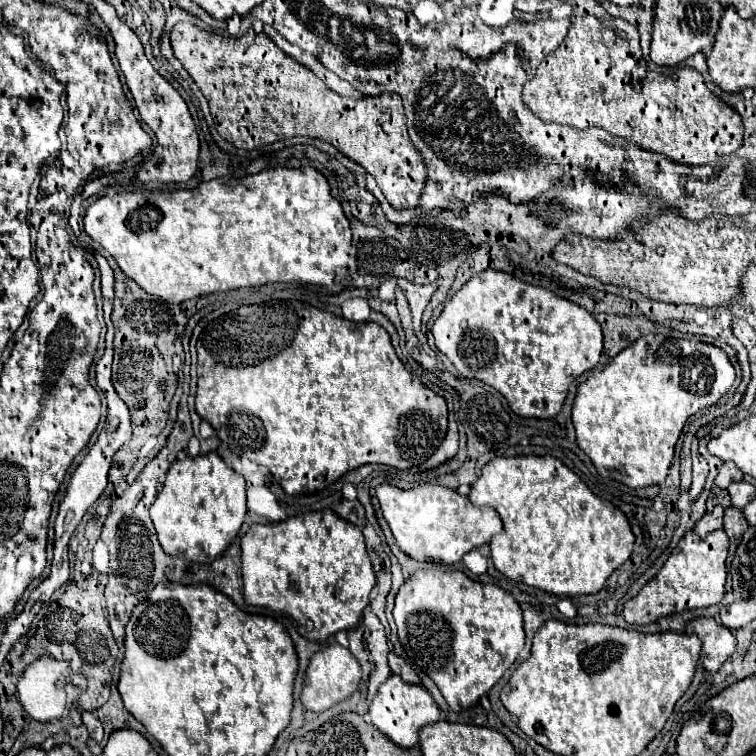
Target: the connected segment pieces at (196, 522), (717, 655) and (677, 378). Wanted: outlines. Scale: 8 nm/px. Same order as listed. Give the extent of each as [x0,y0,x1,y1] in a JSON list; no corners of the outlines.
[[151,453,247,563],[685,617,737,673],[573,335,735,489]]

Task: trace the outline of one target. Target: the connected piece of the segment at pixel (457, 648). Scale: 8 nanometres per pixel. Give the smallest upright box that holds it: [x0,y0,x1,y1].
[393,571,525,713]

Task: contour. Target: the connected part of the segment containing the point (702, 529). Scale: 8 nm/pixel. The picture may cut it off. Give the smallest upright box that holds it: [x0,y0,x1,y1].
[693,505,725,537]

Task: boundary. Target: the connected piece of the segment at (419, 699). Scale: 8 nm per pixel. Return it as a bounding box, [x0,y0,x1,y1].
[369,675,439,749]

